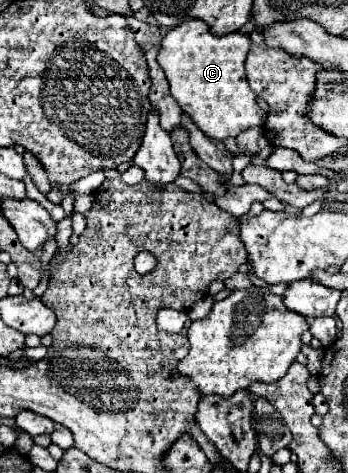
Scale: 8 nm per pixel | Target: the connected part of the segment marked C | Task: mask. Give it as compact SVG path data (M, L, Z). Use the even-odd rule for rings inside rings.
M187 18L161 40L157 62L171 84L171 96L213 140L223 142L225 138L237 138L247 128L265 124L267 114L257 106L257 98L245 76L249 50L251 38L247 34L229 32L225 36L215 36L207 24L197 18Z

